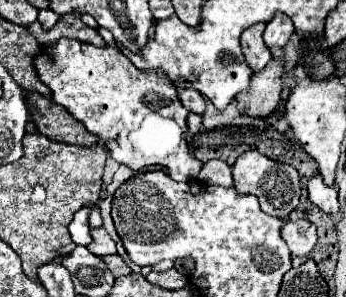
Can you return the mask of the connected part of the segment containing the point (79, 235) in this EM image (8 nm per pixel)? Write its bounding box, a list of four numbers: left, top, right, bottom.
[69,207,91,245]

